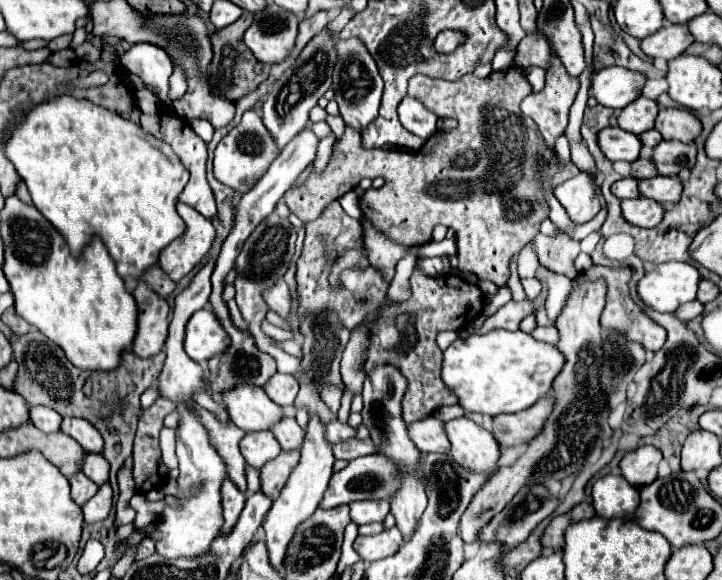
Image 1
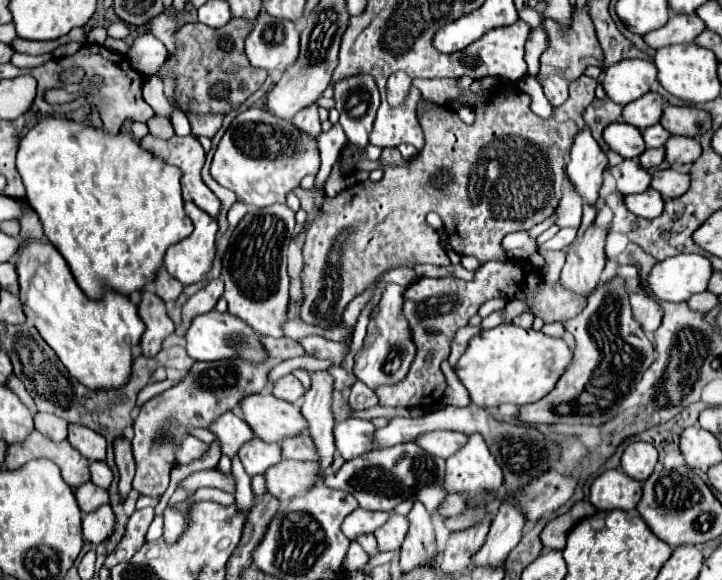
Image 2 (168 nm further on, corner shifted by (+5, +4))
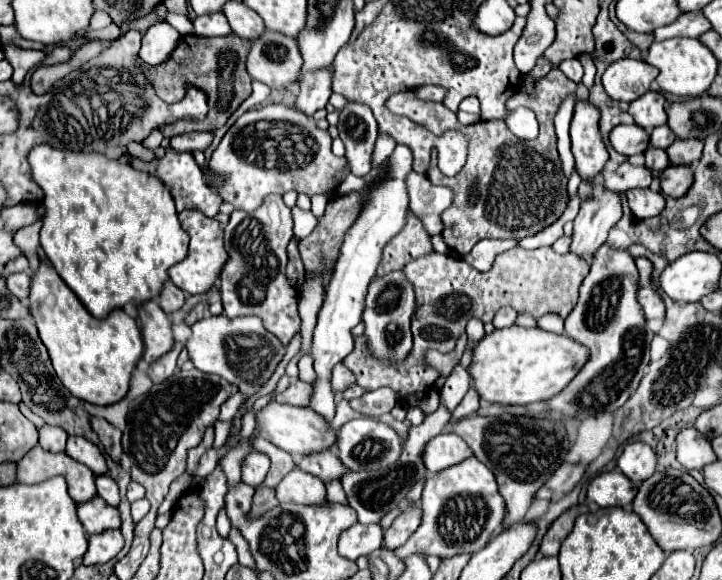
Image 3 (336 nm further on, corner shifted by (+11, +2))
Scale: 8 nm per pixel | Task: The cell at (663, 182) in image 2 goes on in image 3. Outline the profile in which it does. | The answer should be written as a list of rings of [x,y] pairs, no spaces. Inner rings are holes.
[[[670,165],[660,175],[662,193],[670,195],[670,197],[682,197],[682,195],[686,195],[686,191],[692,187],[692,183],[694,183],[694,173],[690,171],[688,165],[678,165],[678,167]]]

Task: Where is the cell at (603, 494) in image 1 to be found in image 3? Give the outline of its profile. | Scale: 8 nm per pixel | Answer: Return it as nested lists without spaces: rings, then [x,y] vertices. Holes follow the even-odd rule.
[[[600,473],[588,485],[588,499],[600,507],[622,507],[632,503],[636,491],[624,473]]]

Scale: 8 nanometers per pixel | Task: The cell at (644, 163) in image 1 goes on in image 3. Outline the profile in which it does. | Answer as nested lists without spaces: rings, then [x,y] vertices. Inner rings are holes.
[[[648,147],[646,149],[646,167],[652,171],[662,171],[670,165],[668,161],[668,153],[664,149],[656,149],[656,147]]]

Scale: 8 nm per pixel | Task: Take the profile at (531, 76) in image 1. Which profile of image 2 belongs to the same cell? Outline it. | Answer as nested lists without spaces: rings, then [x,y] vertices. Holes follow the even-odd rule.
[[[542,25],[538,29],[534,29],[534,31],[530,31],[530,37],[526,41],[524,59],[526,59],[526,65],[528,65],[528,75],[532,75],[532,77],[538,73],[538,67],[540,67],[538,59],[540,59],[542,51],[546,49],[546,43],[548,41],[546,41],[546,33],[544,33]]]

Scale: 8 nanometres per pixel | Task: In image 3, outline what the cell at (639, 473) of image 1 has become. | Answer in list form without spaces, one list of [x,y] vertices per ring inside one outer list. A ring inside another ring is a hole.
[[[642,441],[628,443],[618,457],[618,469],[636,485],[640,487],[642,481],[654,475],[656,471],[656,453],[650,445]]]

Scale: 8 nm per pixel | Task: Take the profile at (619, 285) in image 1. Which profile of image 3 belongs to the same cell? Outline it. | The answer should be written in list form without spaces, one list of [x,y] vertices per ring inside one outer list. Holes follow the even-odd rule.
[[[638,257],[636,265],[638,265],[638,271],[640,271],[638,301],[644,309],[644,315],[646,315],[646,319],[652,319],[652,317],[662,319],[664,313],[666,313],[666,307],[664,307],[664,301],[658,295],[658,291],[652,287],[652,269],[654,269],[654,265],[646,257]]]

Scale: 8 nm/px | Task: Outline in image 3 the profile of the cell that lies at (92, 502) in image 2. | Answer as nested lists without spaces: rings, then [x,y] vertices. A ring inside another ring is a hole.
[[[96,497],[92,503],[78,505],[78,519],[84,525],[88,535],[98,535],[108,529],[120,529],[120,513],[116,507],[104,503],[104,499]]]

